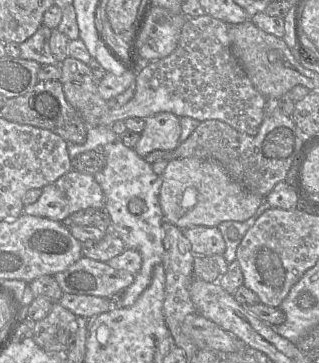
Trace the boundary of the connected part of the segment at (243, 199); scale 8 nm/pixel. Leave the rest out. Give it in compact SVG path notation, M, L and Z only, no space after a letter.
M194 157L172 159L168 161L161 178L159 203L164 221L180 229L217 227L225 221L246 221L265 199L233 180L223 166L214 160Z

